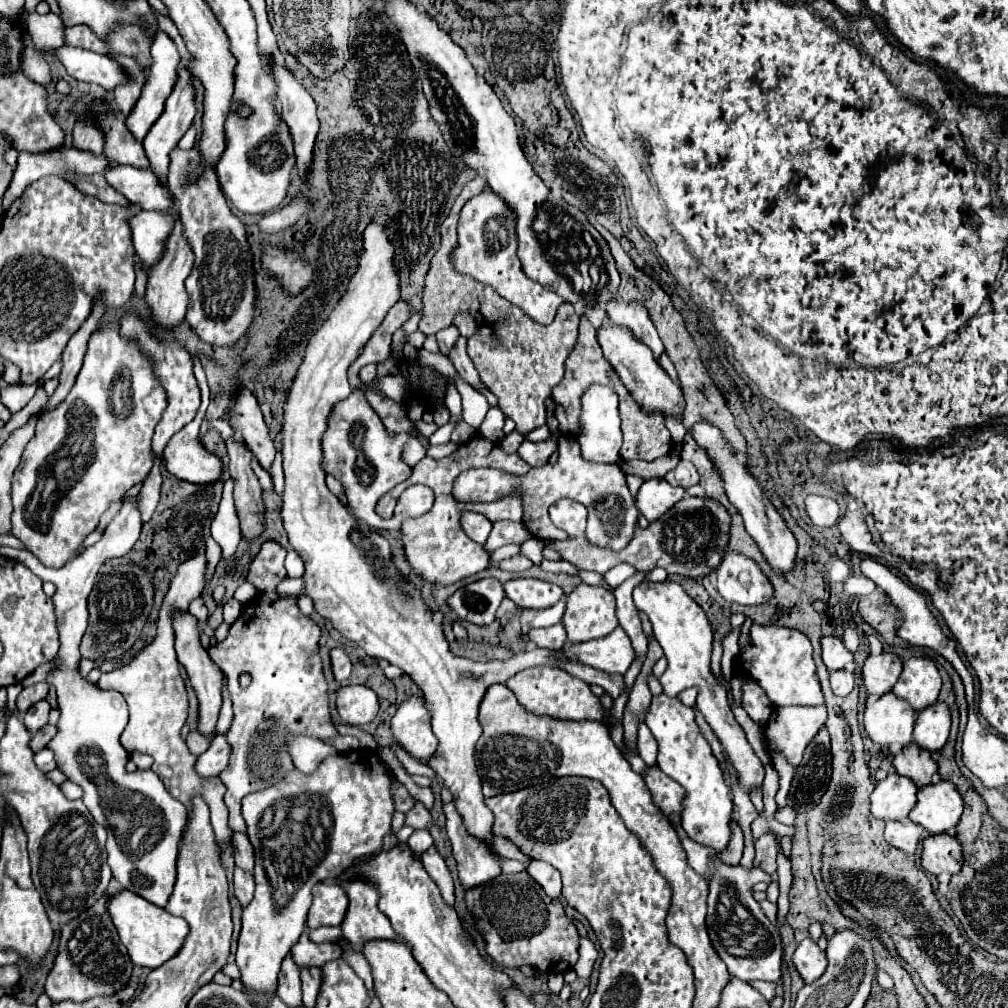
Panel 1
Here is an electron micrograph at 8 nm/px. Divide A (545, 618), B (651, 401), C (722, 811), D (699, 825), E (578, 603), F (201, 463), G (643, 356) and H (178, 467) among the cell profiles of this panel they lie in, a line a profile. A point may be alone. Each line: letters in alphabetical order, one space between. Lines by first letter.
A
B G
C D
E
F H

